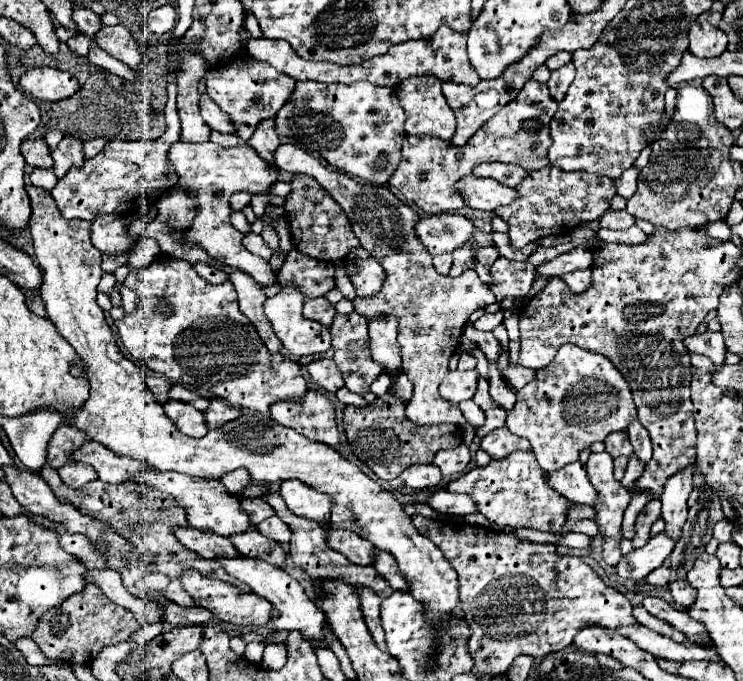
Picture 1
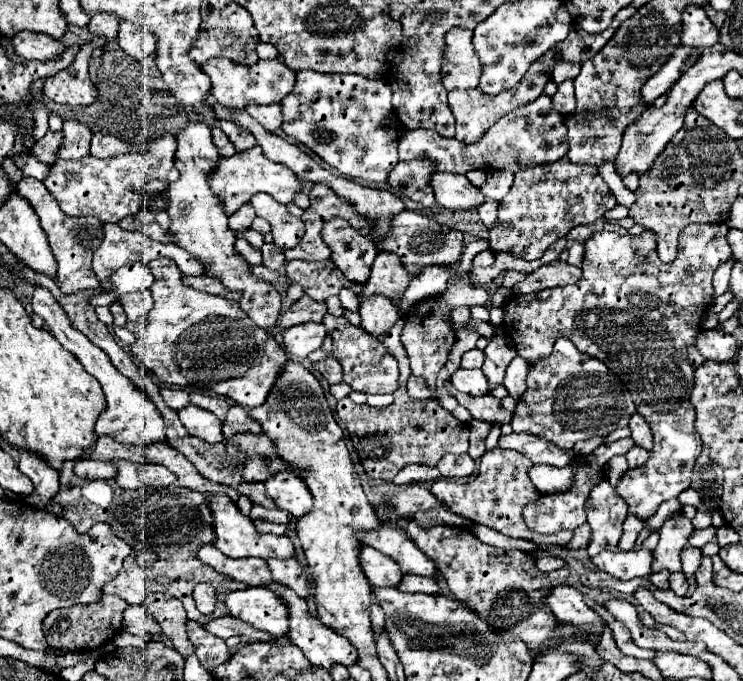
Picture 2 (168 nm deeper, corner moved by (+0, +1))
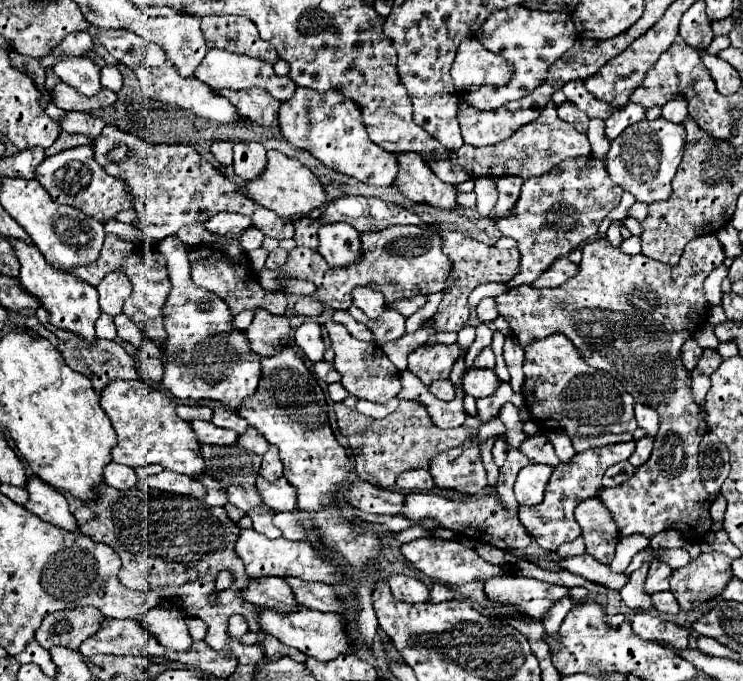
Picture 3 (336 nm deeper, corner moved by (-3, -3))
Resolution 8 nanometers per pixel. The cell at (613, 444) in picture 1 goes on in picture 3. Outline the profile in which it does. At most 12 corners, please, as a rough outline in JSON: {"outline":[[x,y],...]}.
{"outline":[[634,442],[590,448],[552,472],[542,504],[518,520],[544,548],[580,536],[574,508]]}

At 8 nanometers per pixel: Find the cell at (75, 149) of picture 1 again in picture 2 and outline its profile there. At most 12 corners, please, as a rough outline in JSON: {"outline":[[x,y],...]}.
{"outline":[[65,120],[57,158],[81,160],[89,154],[91,130]]}

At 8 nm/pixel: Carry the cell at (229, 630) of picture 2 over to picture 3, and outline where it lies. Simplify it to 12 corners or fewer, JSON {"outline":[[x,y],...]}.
{"outline":[[272,636],[262,646],[268,660],[290,656],[296,662],[306,662],[306,656],[292,646],[284,646]]}

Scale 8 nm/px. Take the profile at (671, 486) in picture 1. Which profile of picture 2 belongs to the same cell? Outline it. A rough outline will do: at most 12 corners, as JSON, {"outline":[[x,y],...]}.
{"outline":[[677,512],[659,528],[653,572],[681,570],[691,520]]}

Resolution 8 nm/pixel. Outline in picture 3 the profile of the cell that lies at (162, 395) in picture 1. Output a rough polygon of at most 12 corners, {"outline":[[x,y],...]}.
{"outline":[[176,406],[182,420],[212,420],[208,406]]}

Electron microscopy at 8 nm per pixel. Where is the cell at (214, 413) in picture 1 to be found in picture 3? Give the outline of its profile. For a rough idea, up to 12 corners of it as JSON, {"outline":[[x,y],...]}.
{"outline":[[248,428],[238,444],[264,456],[270,444],[266,438],[256,430]]}

